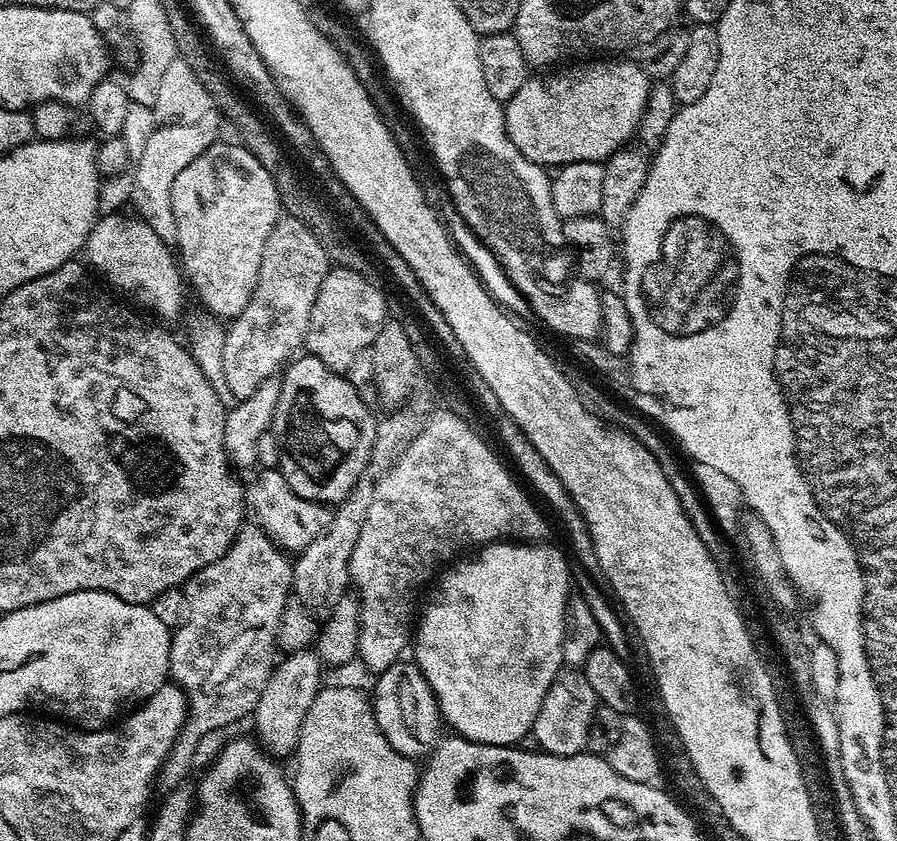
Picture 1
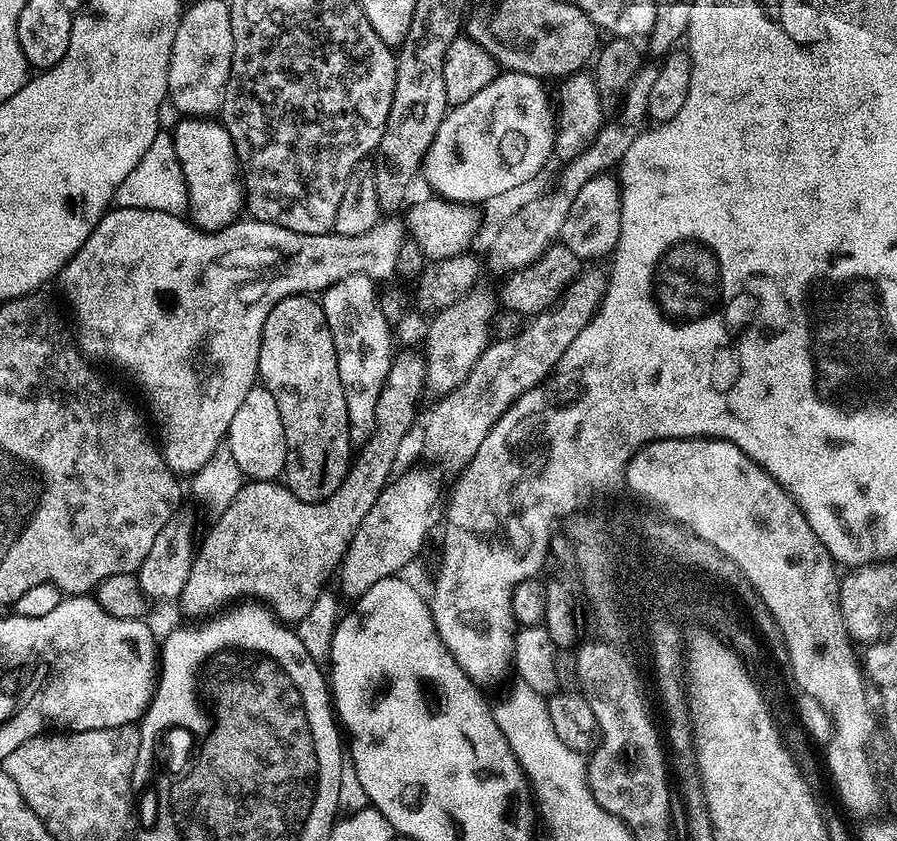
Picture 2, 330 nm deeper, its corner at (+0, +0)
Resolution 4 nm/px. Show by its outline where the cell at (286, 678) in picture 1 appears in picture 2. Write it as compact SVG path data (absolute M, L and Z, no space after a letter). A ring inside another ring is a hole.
M424 468L402 472L385 486L382 494L378 494L378 502L374 502L366 518L362 518L344 555L338 576L344 579L344 592L351 598L359 598L374 586L374 582L403 573L400 571L423 550L432 527L445 515L446 496L440 493L440 484L434 473Z

